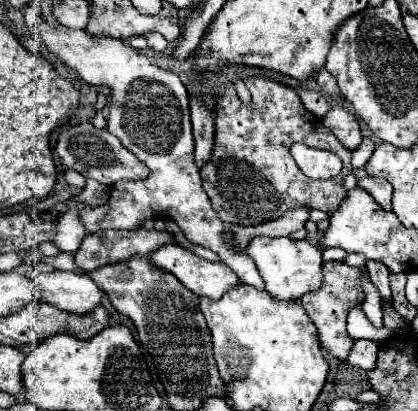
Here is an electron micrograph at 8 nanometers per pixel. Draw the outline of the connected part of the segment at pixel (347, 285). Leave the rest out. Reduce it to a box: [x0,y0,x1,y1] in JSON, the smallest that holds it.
[301,262,367,362]

